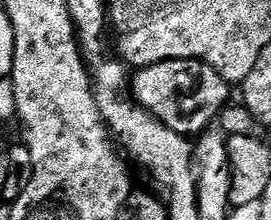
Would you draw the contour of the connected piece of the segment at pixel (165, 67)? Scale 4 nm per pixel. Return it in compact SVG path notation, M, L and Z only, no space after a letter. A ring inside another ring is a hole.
M171 59L155 63L149 67L139 68L130 79L130 94L136 104L146 109L153 119L157 119L174 133L187 137L202 134L211 123L215 124L219 120L220 112L230 103L228 91L230 84L209 63L200 63L196 59Z

